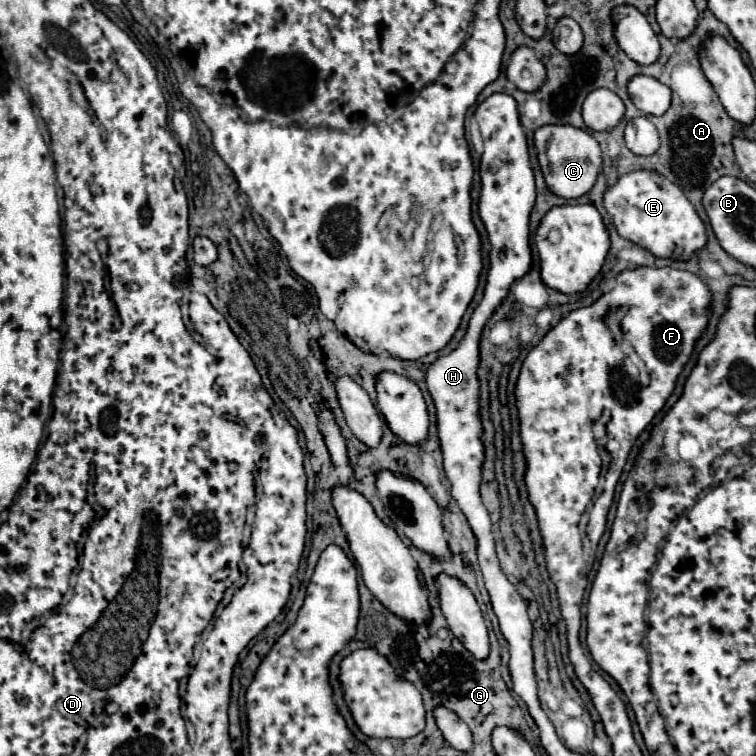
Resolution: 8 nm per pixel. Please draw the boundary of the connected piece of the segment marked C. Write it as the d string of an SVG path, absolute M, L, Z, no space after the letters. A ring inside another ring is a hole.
M542 126L534 134L534 146L538 150L538 162L546 178L548 188L560 198L580 198L588 194L602 170L602 150L590 132L574 126Z

